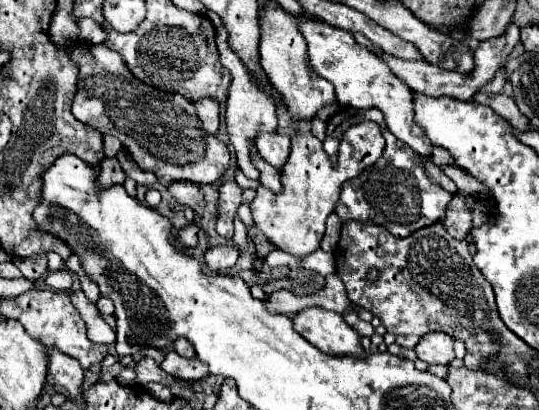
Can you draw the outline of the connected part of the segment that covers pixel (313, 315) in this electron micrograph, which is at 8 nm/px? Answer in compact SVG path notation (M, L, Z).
M322 307L304 309L296 315L294 329L328 355L364 355L364 347L360 345L362 337L336 311Z

